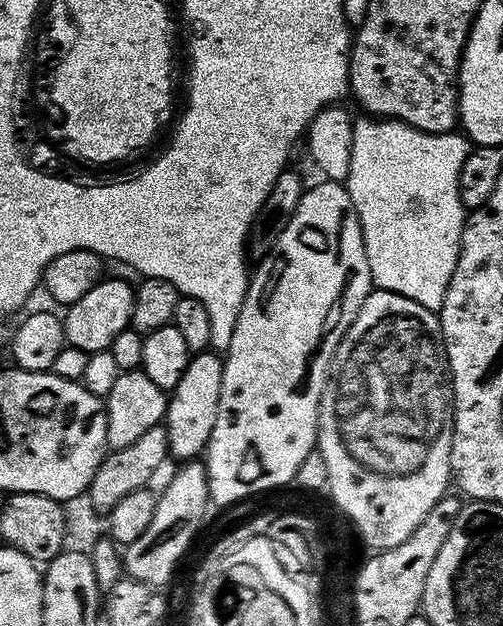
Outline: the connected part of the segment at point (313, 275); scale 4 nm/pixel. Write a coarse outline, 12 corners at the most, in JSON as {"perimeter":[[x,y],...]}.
{"perimeter":[[318,180],[252,270],[209,500],[296,478],[373,279]]}

